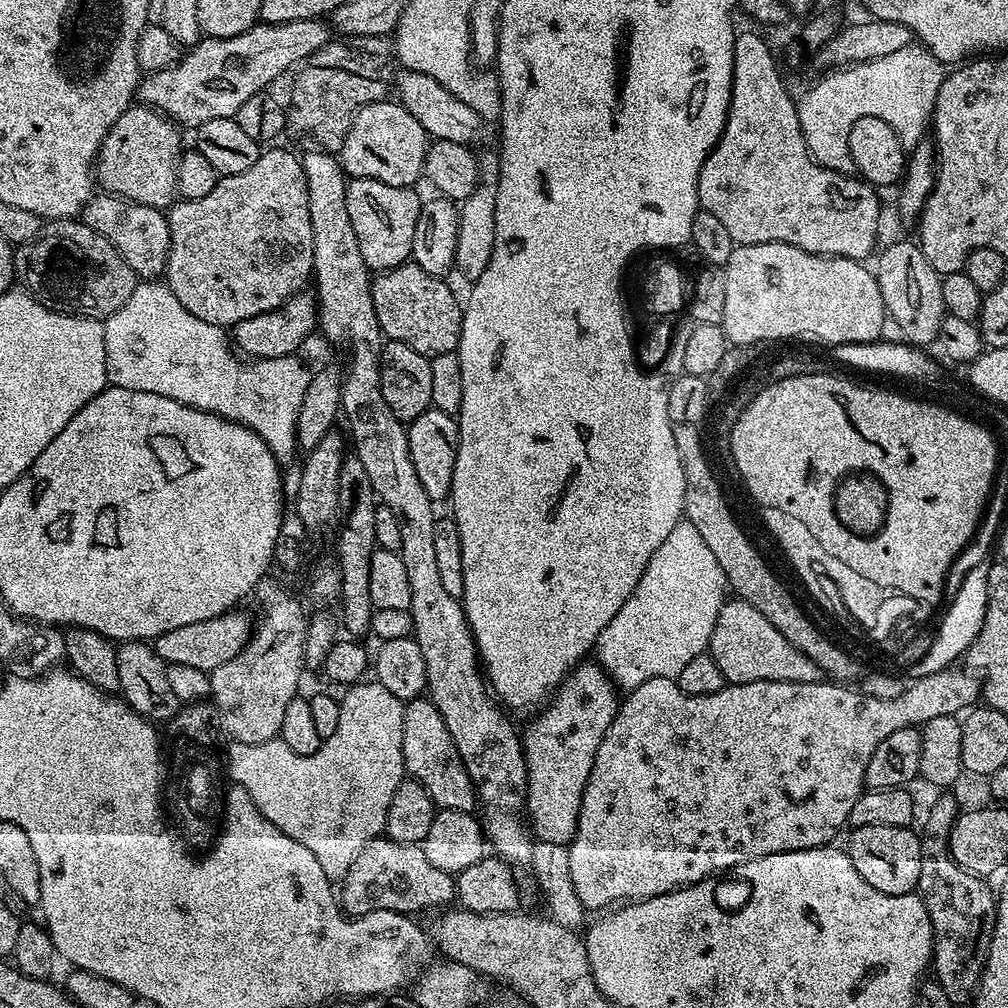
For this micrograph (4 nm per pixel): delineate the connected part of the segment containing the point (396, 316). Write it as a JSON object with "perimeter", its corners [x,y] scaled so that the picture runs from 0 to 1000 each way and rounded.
{"perimeter":[[[408,260],[388,266],[386,270],[376,271],[369,278],[369,299],[378,330],[385,337],[403,339],[415,347],[415,351],[426,355],[452,349],[456,343],[460,312],[457,299],[452,299],[444,280],[436,274],[423,272],[419,264]]]}

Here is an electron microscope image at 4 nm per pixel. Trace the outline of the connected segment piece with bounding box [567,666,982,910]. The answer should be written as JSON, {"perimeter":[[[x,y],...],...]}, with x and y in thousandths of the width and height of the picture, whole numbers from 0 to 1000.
{"perimeter":[[[955,662],[936,663],[922,671],[906,674],[898,682],[891,692],[876,695],[875,692],[863,692],[845,681],[833,677],[772,677],[757,675],[743,679],[719,678],[716,685],[708,688],[681,688],[665,673],[645,673],[645,677],[637,677],[637,681],[626,684],[623,690],[614,695],[609,716],[605,716],[605,724],[597,732],[597,740],[593,740],[593,748],[589,752],[589,760],[585,764],[585,772],[581,776],[581,784],[577,792],[577,800],[573,808],[573,823],[567,836],[563,838],[565,847],[565,871],[569,874],[569,883],[581,903],[595,901],[603,903],[620,895],[644,893],[662,885],[672,885],[674,881],[683,881],[694,873],[700,873],[714,867],[717,861],[730,861],[764,847],[787,845],[801,841],[816,841],[824,838],[825,833],[833,825],[833,820],[841,817],[843,804],[847,804],[847,796],[851,796],[854,786],[858,785],[857,769],[859,756],[863,756],[863,748],[887,724],[895,724],[906,720],[916,720],[923,712],[948,710],[963,703],[973,693],[974,679],[968,675],[963,666]]]}

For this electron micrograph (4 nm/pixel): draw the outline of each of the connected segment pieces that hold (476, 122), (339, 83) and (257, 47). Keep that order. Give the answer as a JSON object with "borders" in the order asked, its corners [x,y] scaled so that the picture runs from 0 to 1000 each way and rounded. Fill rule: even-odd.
{"borders":[[[[397,69],[393,75],[392,98],[403,109],[407,109],[407,113],[411,113],[411,117],[415,117],[415,121],[419,121],[419,129],[423,129],[429,139],[473,145],[472,143],[486,138],[487,135],[489,138],[489,128],[488,131],[484,128],[487,126],[469,107],[462,105],[462,101],[458,101],[450,93],[446,93],[446,89],[442,89],[442,85],[438,85],[430,75],[425,75],[422,71]]],[[[302,65],[298,69],[299,71],[294,75],[294,80],[290,83],[290,104],[287,102],[284,107],[285,126],[299,131],[302,135],[307,135],[313,142],[311,144],[314,148],[330,153],[336,152],[355,109],[359,109],[372,99],[382,98],[383,91],[381,91],[380,78],[359,77],[359,73],[346,73],[344,69],[319,69],[319,65]]],[[[317,18],[283,24],[256,22],[248,30],[223,40],[199,38],[168,67],[144,74],[137,84],[137,95],[146,106],[163,112],[176,124],[188,123],[188,128],[193,129],[212,117],[233,116],[244,97],[270,85],[266,83],[272,82],[289,63],[303,61],[326,38],[326,25]]]]}

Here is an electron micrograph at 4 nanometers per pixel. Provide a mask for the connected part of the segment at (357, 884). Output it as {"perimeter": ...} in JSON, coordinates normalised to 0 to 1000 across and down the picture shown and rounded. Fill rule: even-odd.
{"perimeter":[[[384,831],[368,833],[355,847],[351,859],[341,868],[335,885],[338,902],[346,910],[365,909],[371,903],[391,903],[414,907],[436,897],[452,893],[452,874],[449,866],[427,859],[420,840],[416,837],[395,837]],[[341,880],[341,882],[339,881]]]}

